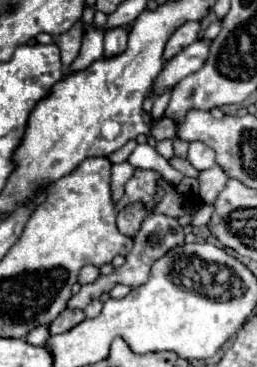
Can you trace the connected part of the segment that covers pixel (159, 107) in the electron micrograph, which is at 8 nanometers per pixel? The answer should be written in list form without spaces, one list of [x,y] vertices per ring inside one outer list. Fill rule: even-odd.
[[[167,88],[157,100],[155,100],[155,104],[153,104],[153,118],[161,118],[161,114],[165,112],[165,108],[167,108],[167,104],[169,104],[169,100],[171,100],[171,92],[173,92],[173,88]]]

